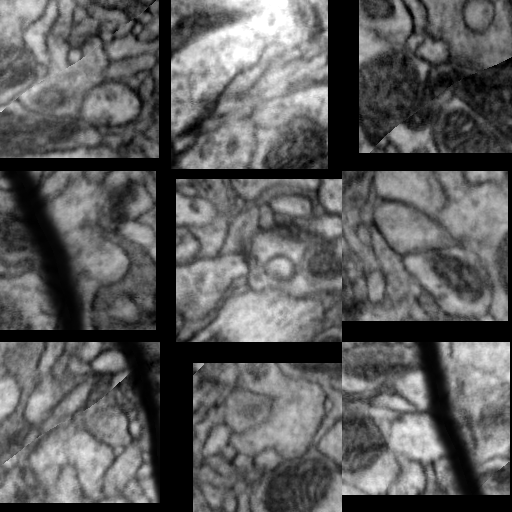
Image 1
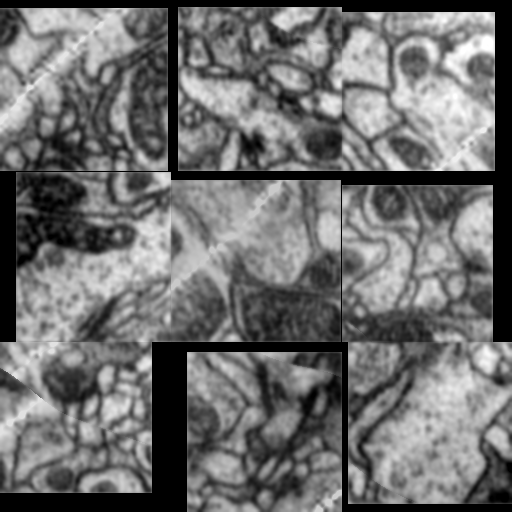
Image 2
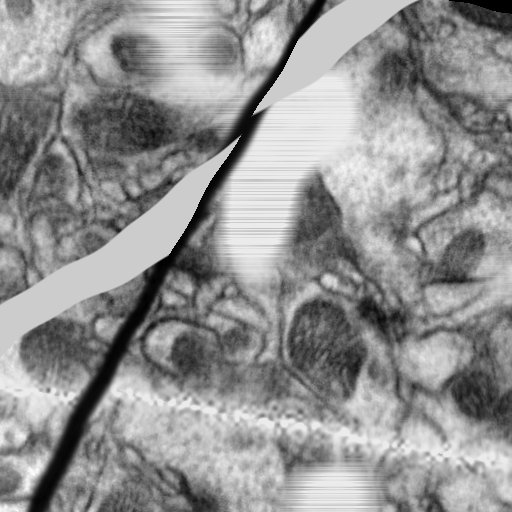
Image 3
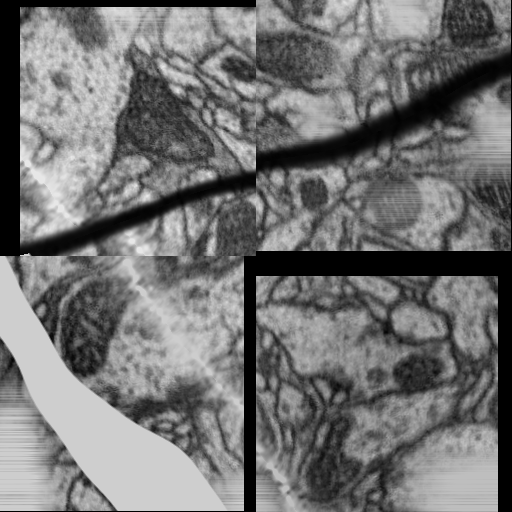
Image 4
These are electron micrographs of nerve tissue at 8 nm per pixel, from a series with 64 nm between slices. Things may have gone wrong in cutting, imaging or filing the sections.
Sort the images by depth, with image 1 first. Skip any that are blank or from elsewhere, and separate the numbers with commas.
1, 2, 3, 4

